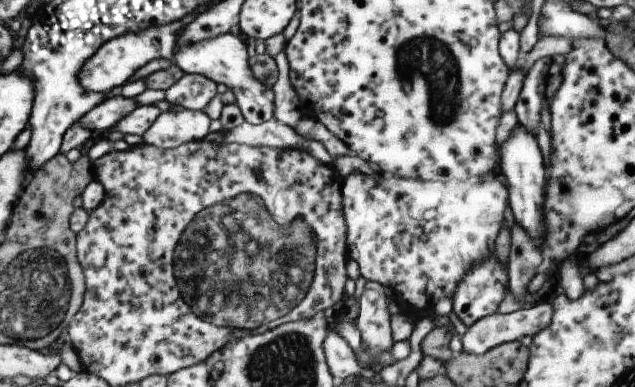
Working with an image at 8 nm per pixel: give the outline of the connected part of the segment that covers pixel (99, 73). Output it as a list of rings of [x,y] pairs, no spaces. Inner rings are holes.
[[[183,16],[176,22],[149,26],[136,32],[129,32],[113,37],[105,41],[97,48],[97,51],[85,60],[85,63],[77,72],[77,81],[84,90],[88,92],[99,92],[104,94],[113,87],[125,83],[139,67],[153,59],[170,59],[172,57],[172,47],[176,42],[176,34],[191,20],[190,16]]]

